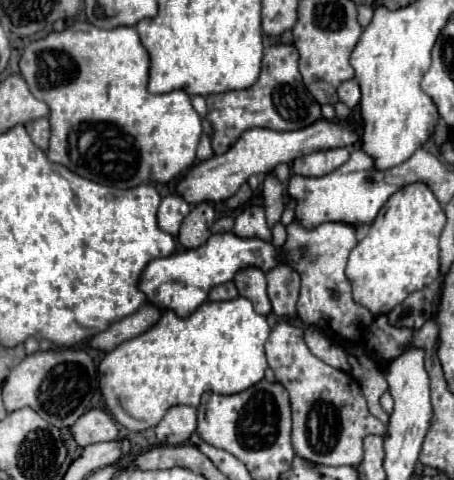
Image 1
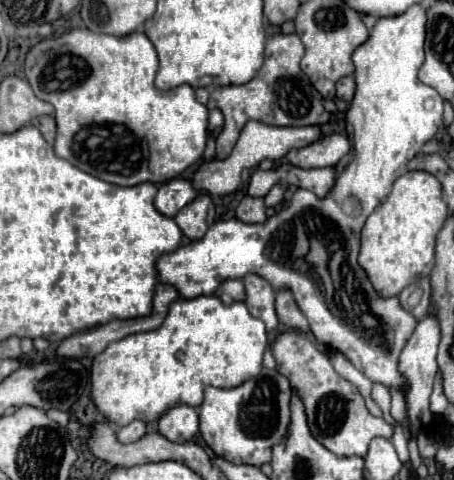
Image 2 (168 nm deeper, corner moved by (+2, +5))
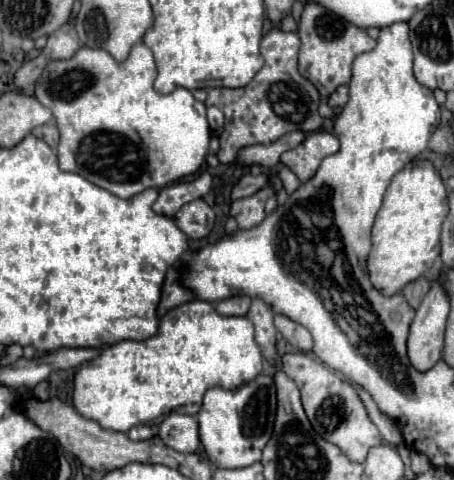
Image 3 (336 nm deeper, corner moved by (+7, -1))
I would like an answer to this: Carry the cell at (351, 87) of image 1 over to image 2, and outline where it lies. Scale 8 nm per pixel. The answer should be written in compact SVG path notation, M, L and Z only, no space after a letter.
M343 77L341 81L337 81L337 97L341 97L343 101L351 101L355 95L355 79L353 77Z

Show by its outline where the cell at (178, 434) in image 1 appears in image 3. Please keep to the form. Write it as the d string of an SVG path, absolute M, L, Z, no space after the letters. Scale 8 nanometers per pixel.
M170 413L158 429L160 439L180 453L194 453L200 445L198 439L198 421L192 415L182 413Z

